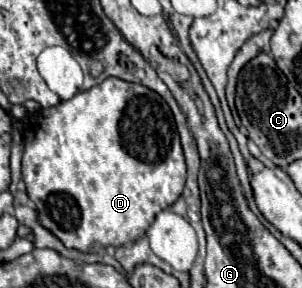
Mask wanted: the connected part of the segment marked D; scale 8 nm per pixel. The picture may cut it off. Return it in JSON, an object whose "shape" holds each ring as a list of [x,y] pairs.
{"shape":[[[108,77],[100,85],[32,117],[24,133],[22,179],[46,229],[66,247],[102,253],[108,245],[120,247],[140,239],[152,219],[180,197],[186,181],[186,163],[168,103],[144,85]]]}

